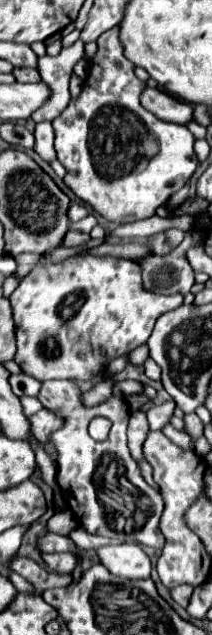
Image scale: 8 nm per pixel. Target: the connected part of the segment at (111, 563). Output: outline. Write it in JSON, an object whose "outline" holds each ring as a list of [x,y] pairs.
{"outline":[[[131,542],[119,544],[119,546],[101,546],[97,550],[99,562],[115,576],[119,578],[149,578],[151,574],[151,560],[149,556]]]}

